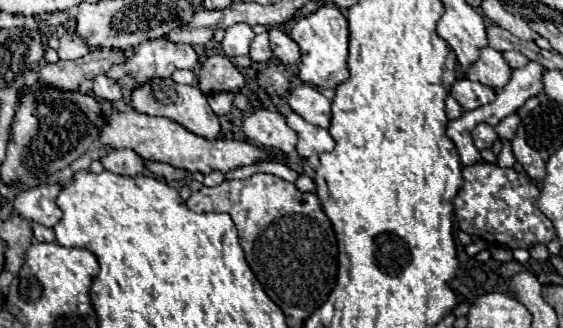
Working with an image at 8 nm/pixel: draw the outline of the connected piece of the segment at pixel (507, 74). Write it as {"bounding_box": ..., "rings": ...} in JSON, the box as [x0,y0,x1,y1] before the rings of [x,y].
{"bounding_box":[457,47,511,89],"rings":[[[483,47],[481,55],[475,63],[465,65],[465,67],[457,63],[457,75],[483,83],[483,85],[489,85],[493,89],[499,89],[499,87],[507,85],[507,81],[511,79],[511,69],[499,51]]]}

